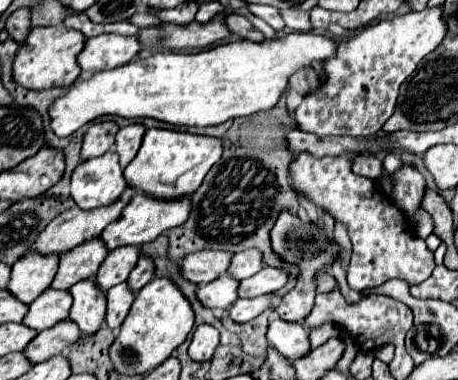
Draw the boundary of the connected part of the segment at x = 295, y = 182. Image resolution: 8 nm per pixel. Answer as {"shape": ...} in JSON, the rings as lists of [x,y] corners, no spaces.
{"shape":[[[299,153],[289,165],[289,179],[297,193],[345,223],[353,243],[353,255],[347,269],[351,289],[363,291],[379,287],[389,279],[403,279],[409,285],[417,285],[433,273],[435,261],[425,241],[411,233],[403,213],[391,205],[387,195],[381,197],[377,193],[377,185],[371,179],[359,177],[351,171],[351,159],[347,155],[315,159],[309,153]]]}

